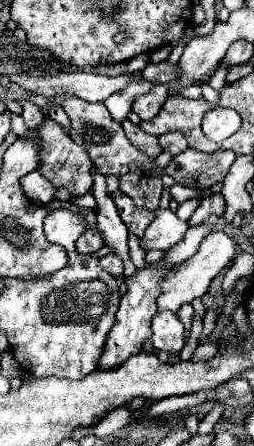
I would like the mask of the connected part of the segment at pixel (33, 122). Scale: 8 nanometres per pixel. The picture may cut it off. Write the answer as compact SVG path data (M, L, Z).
M23 103L23 119L29 129L37 129L43 123L43 111L35 103Z

